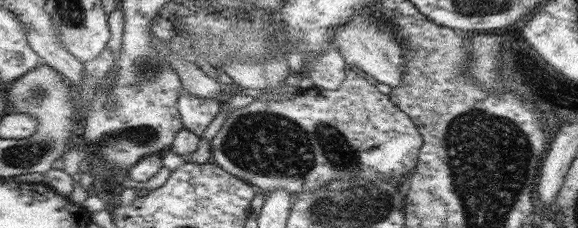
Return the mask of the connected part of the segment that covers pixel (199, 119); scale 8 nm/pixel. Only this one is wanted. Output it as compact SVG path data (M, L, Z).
M181 92L178 98L178 112L183 126L199 137L220 114L222 106L215 98L199 98L185 92Z

